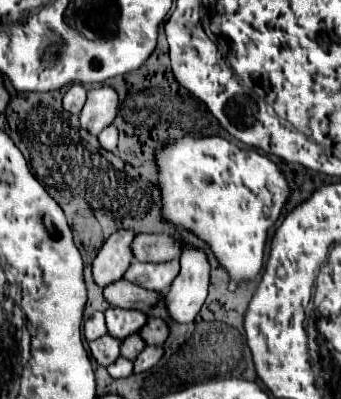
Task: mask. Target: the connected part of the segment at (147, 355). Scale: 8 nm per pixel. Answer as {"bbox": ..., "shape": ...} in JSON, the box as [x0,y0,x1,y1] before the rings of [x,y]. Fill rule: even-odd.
{"bbox":[133,346,163,374],"shape":[[[147,346],[137,358],[135,358],[135,362],[133,362],[133,372],[135,374],[139,374],[139,372],[145,372],[145,370],[149,370],[151,366],[155,366],[157,362],[159,362],[159,358],[163,356],[163,348],[159,348],[159,346]]]}

